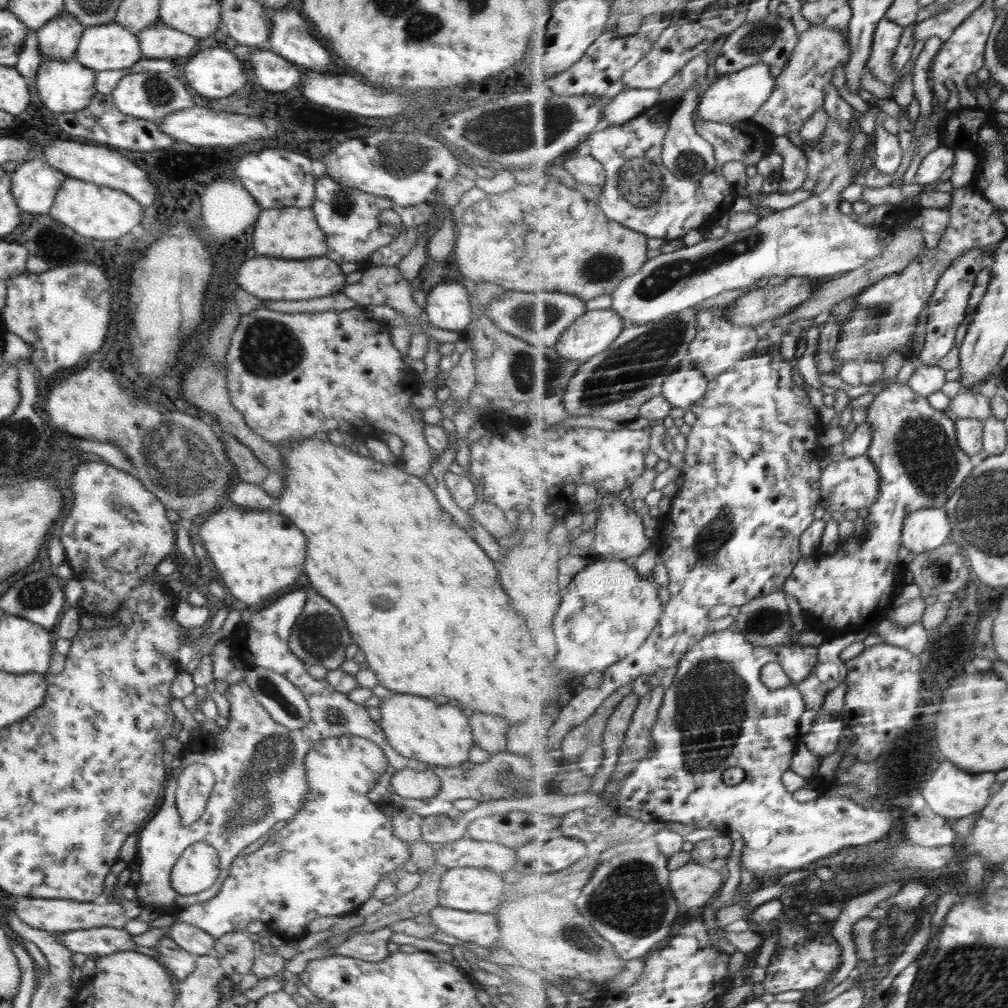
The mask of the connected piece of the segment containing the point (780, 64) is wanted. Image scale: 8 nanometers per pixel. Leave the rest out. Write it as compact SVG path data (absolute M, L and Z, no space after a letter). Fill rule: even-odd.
M771 12L766 24L754 26L754 24L745 23L744 26L738 28L727 38L716 61L718 76L731 75L751 66L764 63L770 65L772 74L779 78L790 63L790 59L792 59L792 55L794 55L796 47L800 43L798 28L794 28L795 26L796 24L794 24L791 17L782 18L775 12Z

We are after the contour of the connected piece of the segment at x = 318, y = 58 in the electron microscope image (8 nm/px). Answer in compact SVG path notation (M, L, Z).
M288 6L272 14L271 36L270 41L268 41L270 49L296 66L302 66L302 70L317 70L324 74L341 74L336 70L337 65L330 64L332 62L331 52L326 50L325 44L320 42L317 36L314 36L312 24L306 18L302 18L296 10L290 10L290 8L291 6Z

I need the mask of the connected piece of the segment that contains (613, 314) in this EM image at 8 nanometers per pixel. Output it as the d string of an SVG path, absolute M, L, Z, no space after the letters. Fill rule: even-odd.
M613 307L588 311L563 334L556 347L562 356L586 362L610 349L624 329L624 317Z

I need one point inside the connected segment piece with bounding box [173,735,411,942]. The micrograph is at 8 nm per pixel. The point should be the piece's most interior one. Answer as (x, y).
(326, 861)

